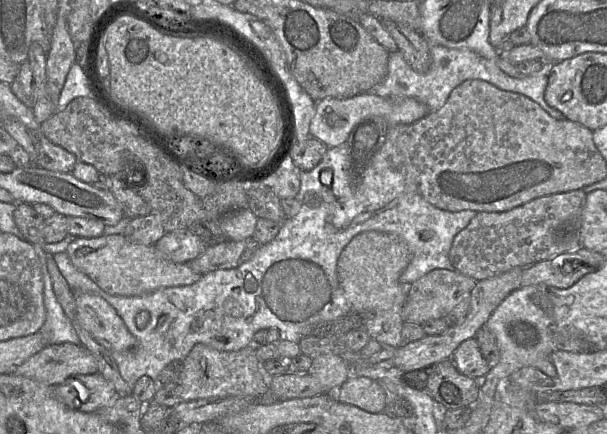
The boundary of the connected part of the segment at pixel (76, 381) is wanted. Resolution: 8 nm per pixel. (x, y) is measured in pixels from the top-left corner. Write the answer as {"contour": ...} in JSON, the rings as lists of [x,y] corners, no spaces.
{"contour":[[[98,372],[93,373],[93,374],[75,376],[71,378],[70,380],[66,381],[65,383],[59,384],[58,386],[63,385],[63,384],[68,384],[68,383],[72,385],[73,392],[76,392],[79,398],[79,400],[74,399],[73,408],[77,408],[83,412],[96,412],[97,410],[112,404],[115,401],[115,399],[119,396],[116,390],[114,389],[113,385],[107,379],[105,379],[102,374]]]}

